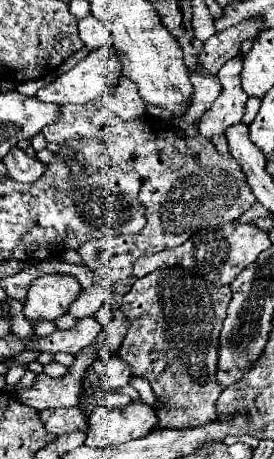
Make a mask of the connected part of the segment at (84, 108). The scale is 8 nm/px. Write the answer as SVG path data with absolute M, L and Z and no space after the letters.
M91 102L61 106L59 120L43 128L43 136L51 144L79 138L79 134L101 138L107 144L107 152L115 166L123 168L125 172L141 174L143 186L139 200L146 207L146 224L141 234L120 234L117 237L120 244L109 260L101 262L93 256L85 258L95 276L93 284L87 290L81 290L75 304L71 304L67 310L67 314L73 318L91 316L105 300L113 298L115 284L133 276L133 264L139 256L175 248L201 228L233 222L257 202L243 176L243 170L235 164L235 158L229 152L219 154L211 140L203 136L181 138L171 122L157 120L149 114L123 122L113 112L107 112L107 108L103 108L99 102Z

